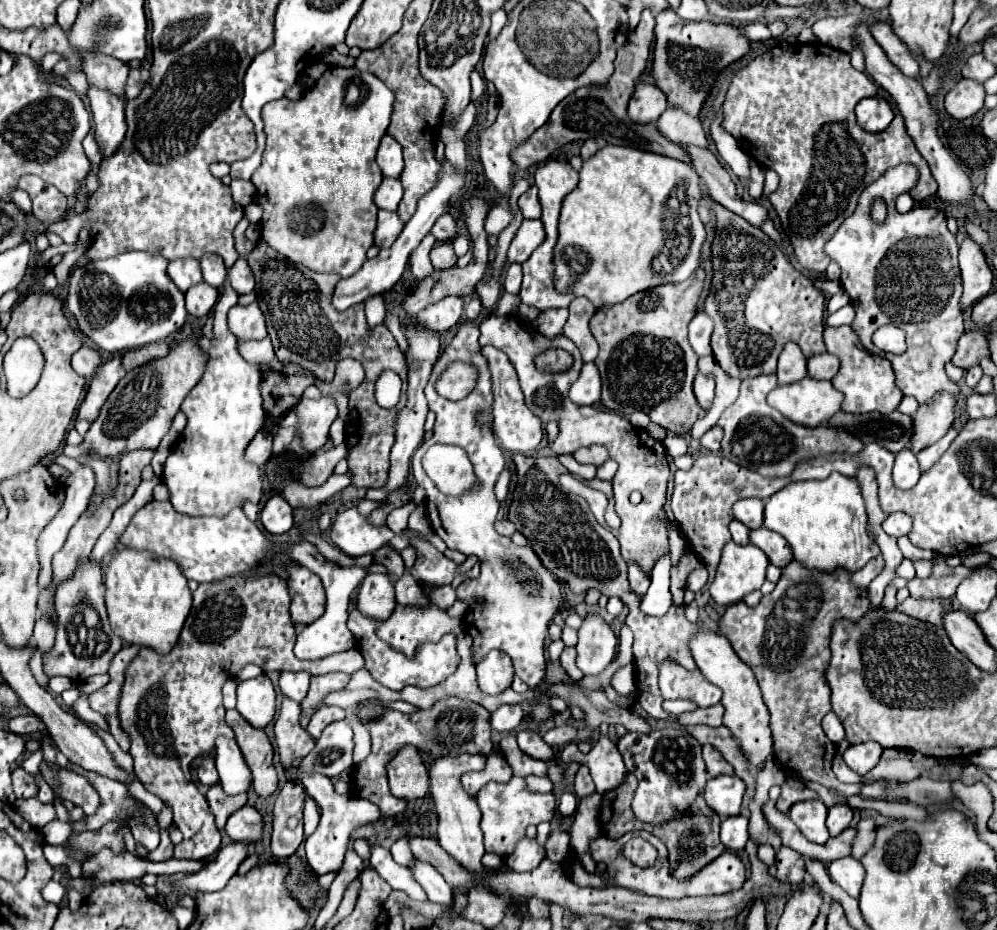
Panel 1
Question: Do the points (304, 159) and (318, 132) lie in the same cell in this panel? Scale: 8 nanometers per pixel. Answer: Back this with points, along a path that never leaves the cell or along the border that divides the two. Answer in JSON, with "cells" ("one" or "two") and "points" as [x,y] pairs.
{"cells":"one","points":[[317,148]]}

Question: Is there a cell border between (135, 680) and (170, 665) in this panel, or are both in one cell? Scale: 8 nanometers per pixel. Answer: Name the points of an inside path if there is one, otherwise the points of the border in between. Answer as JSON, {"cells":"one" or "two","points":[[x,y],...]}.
{"cells":"one","points":[[153,678]]}

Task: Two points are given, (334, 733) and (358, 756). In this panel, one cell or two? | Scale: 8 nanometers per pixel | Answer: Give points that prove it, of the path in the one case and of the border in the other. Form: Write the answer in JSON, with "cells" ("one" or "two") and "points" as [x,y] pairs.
{"cells":"two","points":[[346,719],[346,721],[350,723],[351,728],[354,732],[355,747],[353,750],[353,765]]}

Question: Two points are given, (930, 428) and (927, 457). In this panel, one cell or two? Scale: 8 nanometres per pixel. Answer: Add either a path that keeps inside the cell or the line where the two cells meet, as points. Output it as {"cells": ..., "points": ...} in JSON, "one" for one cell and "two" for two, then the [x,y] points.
{"cells":"two","points":[[916,455],[928,445],[938,442],[955,426]]}

